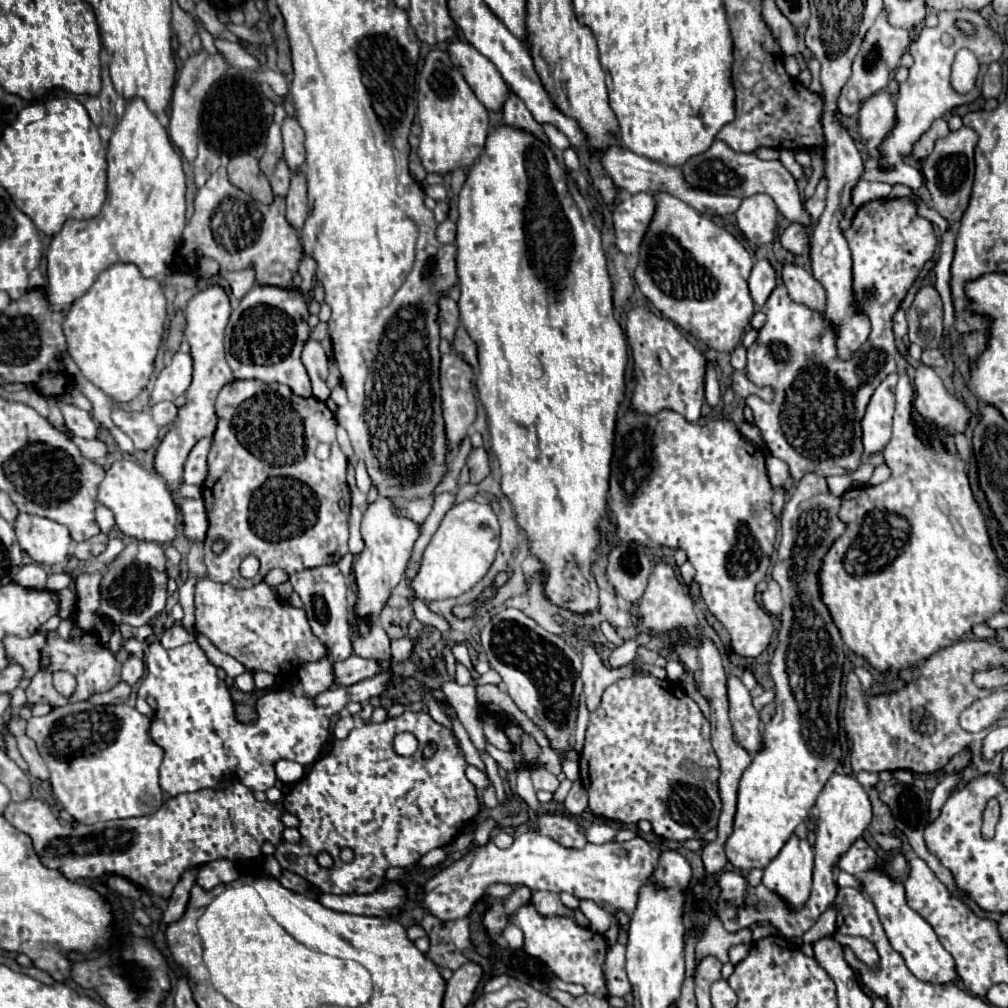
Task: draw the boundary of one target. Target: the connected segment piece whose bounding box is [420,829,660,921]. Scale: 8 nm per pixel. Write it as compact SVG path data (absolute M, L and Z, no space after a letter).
M530 829L518 835L510 849L498 849L490 839L486 847L470 851L450 867L430 877L420 897L432 915L442 921L454 921L466 917L472 911L474 903L484 895L490 883L510 883L526 885L532 891L566 891L576 899L592 899L616 919L618 911L624 911L630 917L634 913L640 887L650 881L658 867L658 857L658 851L642 837L634 837L626 843L586 843L582 849L568 849L548 835Z

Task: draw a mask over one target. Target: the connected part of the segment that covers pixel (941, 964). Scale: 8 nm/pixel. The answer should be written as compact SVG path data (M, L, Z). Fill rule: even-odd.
M858 839L850 847L850 851L846 855L842 855L842 859L838 861L838 867L842 871L854 875L862 883L864 893L872 899L872 903L878 909L878 915L880 915L884 931L890 939L890 945L904 957L908 969L920 981L944 985L944 983L954 983L958 979L954 957L942 947L934 929L914 909L908 907L908 903L904 899L904 885L898 881L892 881L880 869L876 869L876 853L872 851L872 847L864 839Z

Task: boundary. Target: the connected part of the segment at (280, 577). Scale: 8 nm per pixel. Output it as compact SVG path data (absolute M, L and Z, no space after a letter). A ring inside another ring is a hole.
M272 569L272 571L268 571L268 575L264 577L264 581L266 581L270 587L276 587L276 585L288 581L288 575L286 575L282 569Z

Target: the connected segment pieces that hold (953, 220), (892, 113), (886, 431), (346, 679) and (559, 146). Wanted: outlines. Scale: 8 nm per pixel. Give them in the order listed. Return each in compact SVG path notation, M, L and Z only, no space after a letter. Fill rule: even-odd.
M962 127L952 131L948 137L938 139L934 151L922 163L922 175L926 189L932 197L932 209L936 209L952 227L956 227L962 219L962 213L968 207L972 181L974 181L974 149L978 143L978 135L970 127Z
M880 91L862 103L858 119L860 119L860 135L866 143L866 149L878 149L886 135L894 129L896 123L896 99L892 93Z
M896 373L888 375L874 391L864 419L862 419L862 445L864 457L882 451L892 435L892 415L894 415L894 387L898 383Z
M350 655L346 661L334 665L336 685L354 685L368 677L374 677L380 671L382 667L376 659L362 659L358 655Z
M544 125L544 133L546 133L550 145L554 147L554 151L562 153L562 151L566 151L566 149L570 147L570 141L566 139L566 135L562 135L556 127L552 127L552 125Z

